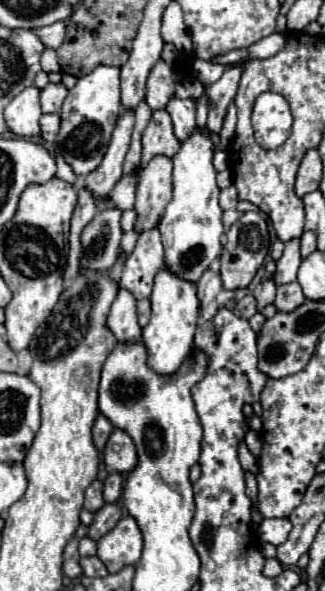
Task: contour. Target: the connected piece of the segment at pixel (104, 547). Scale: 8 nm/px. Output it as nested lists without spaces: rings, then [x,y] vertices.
[[[127,516],[97,542],[97,556],[109,572],[119,572],[123,566],[135,564],[141,558],[143,536],[137,522]]]

